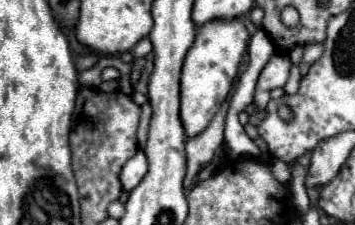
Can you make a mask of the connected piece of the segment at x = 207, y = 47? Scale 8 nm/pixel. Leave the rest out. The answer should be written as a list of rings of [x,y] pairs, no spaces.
[[[239,19],[209,21],[197,29],[195,43],[187,51],[181,71],[181,123],[187,137],[195,137],[207,129],[211,117],[219,111],[219,105],[227,99],[233,79],[239,71],[239,61],[247,49],[249,33]]]

